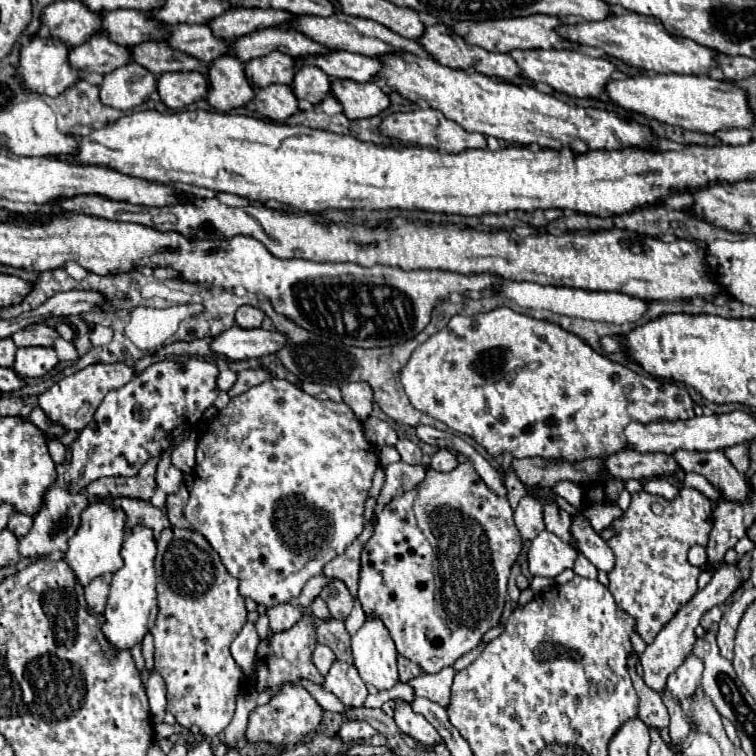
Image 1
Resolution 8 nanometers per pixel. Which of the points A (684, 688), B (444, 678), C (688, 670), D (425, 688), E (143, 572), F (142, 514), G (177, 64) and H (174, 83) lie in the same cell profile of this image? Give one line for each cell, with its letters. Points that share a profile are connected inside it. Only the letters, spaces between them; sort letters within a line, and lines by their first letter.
A C
B D
E
F
G
H

